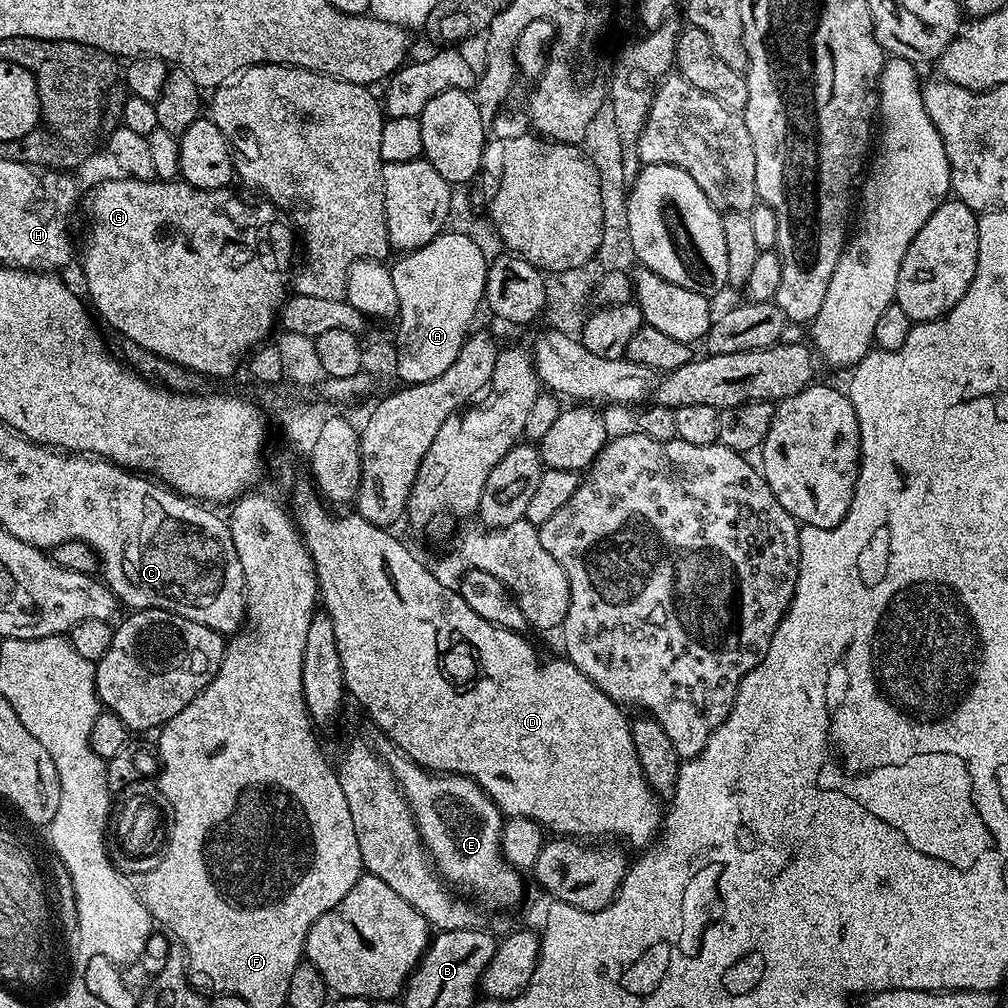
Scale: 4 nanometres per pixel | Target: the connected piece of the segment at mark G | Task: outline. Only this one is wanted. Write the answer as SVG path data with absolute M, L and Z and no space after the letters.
M161 179L104 180L88 196L88 216L92 225L88 228L88 241L84 244L84 280L88 283L88 292L92 295L91 307L104 318L105 322L116 331L121 332L123 339L153 352L154 355L180 364L209 376L228 376L257 346L263 345L272 332L272 323L277 323L278 313L286 303L290 292L290 280L284 277L288 268L288 248L284 243L294 236L294 228L288 213L277 208L271 202L247 204L240 196L232 193L231 187L218 190L202 190L183 182L165 182Z

